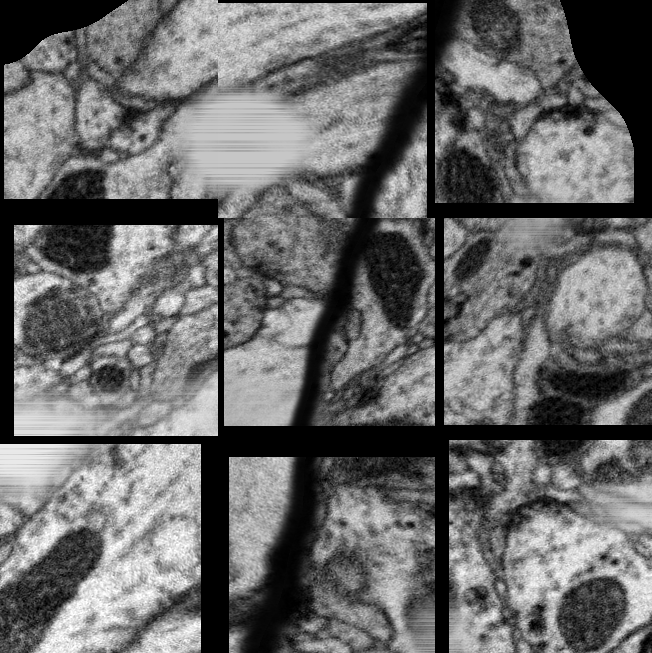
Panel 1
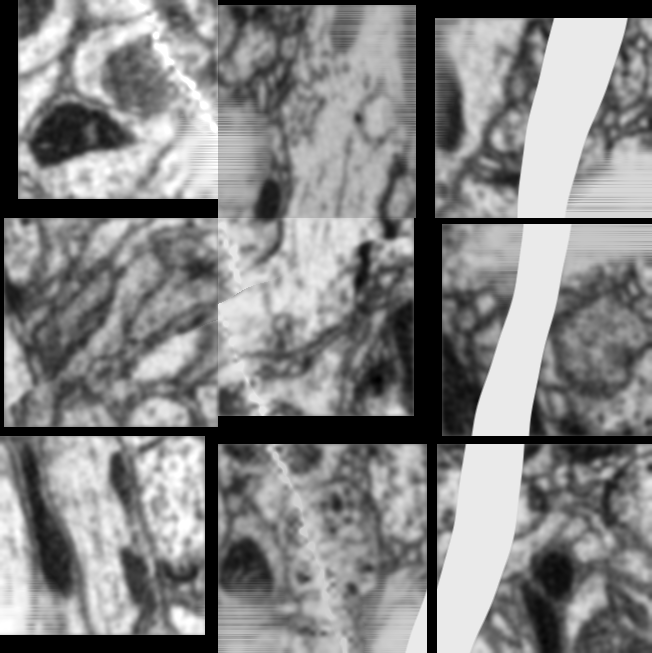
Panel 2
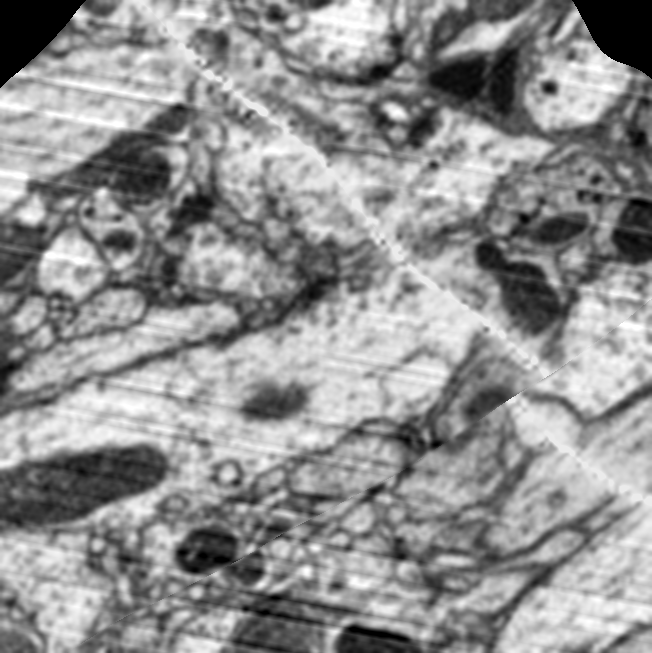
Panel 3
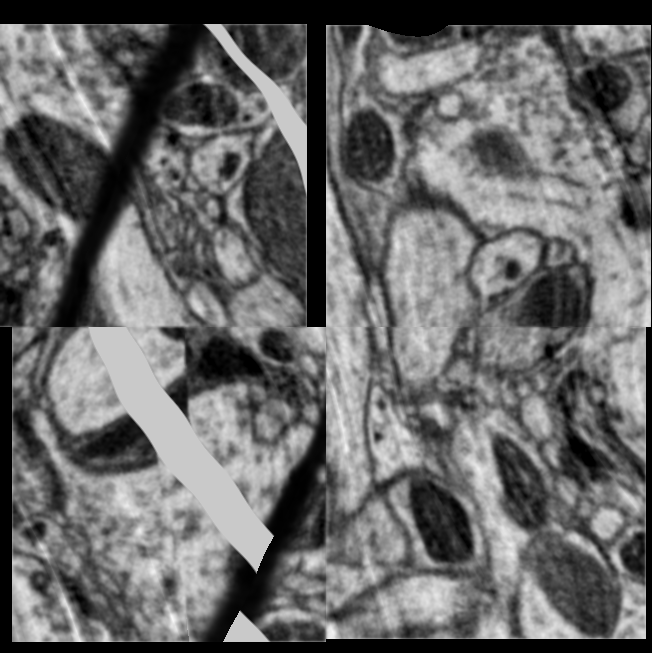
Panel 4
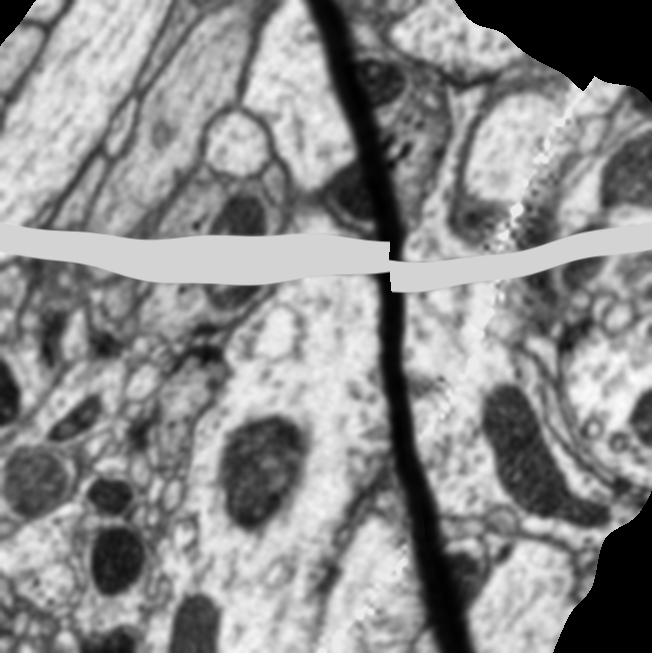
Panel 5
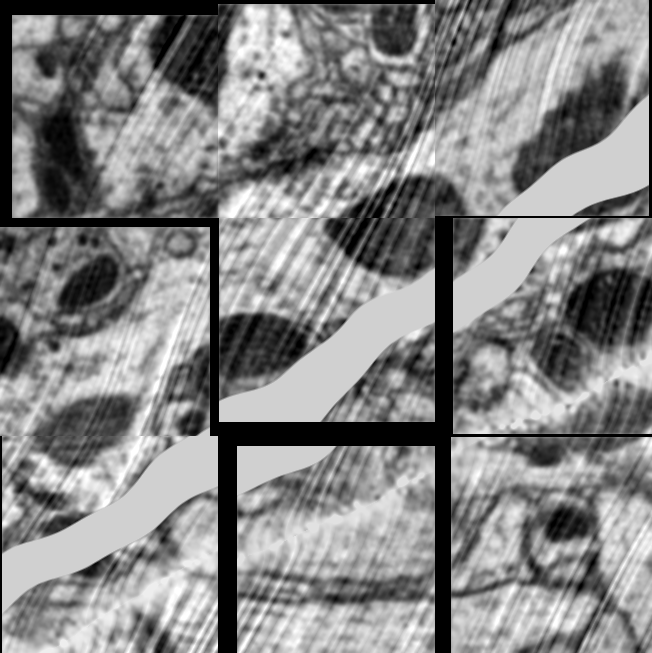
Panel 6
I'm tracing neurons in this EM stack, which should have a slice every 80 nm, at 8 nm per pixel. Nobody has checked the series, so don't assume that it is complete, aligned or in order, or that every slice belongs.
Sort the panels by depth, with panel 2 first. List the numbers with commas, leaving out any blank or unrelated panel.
2, 1, 3, 5, 4, 6

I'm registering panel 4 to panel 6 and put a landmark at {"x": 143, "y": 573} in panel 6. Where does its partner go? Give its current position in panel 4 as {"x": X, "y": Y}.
{"x": 366, "y": 200}

